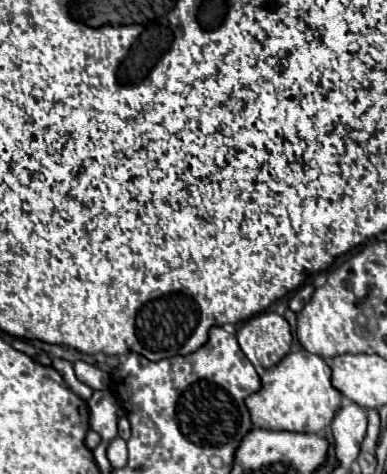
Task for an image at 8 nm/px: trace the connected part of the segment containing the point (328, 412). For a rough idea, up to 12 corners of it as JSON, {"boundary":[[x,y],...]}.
{"boundary":[[307,350],[265,370],[245,398],[255,428],[319,432],[341,394]]}

